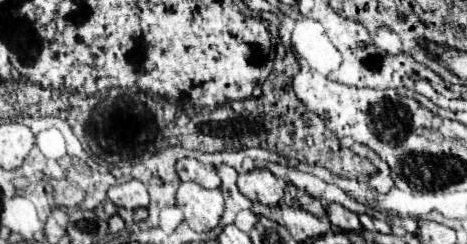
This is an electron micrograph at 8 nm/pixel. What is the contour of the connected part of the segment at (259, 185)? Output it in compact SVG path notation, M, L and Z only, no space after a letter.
M253 169L239 173L237 187L245 197L273 207L281 201L285 183L279 181L269 169Z

